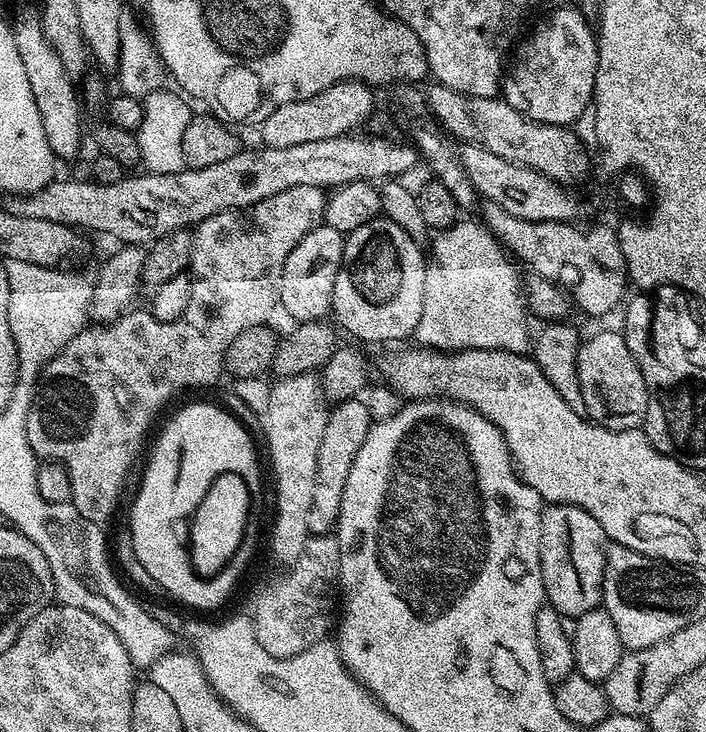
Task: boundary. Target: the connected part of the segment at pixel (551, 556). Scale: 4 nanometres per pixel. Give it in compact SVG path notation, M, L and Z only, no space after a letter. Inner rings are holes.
M553 504L540 514L540 569L547 603L565 618L601 607L604 598L604 549L602 526L578 506Z

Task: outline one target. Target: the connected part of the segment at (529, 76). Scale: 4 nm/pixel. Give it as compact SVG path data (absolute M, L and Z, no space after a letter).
M576 6L556 8L521 46L520 57L513 68L511 65L510 75L502 84L502 98L514 110L543 124L572 126L582 110L591 105L598 66L598 36L583 15L587 16Z

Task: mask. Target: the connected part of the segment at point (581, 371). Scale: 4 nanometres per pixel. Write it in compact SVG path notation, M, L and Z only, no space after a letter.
M619 331L600 332L581 343L578 350L578 382L582 386L583 411L595 423L615 432L643 425L648 387L642 378L642 370L638 370L638 362L634 362L634 354L630 354L630 346L626 346Z

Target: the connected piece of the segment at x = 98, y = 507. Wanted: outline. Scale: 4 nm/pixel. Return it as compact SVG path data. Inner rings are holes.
M290 186L290 190L282 190L280 194L274 194L270 198L262 198L253 208L241 208L222 214L214 214L210 218L203 220L201 224L195 225L192 232L192 263L190 265L190 275L192 278L192 293L190 294L190 306L186 306L186 314L169 324L158 324L147 322L148 324L124 324L125 322L113 322L110 324L96 324L95 326L84 327L78 335L70 338L66 346L44 367L44 373L36 385L36 393L32 399L32 404L28 407L28 417L26 418L26 438L34 450L37 458L45 461L57 460L70 474L70 490L72 499L70 503L76 507L78 514L90 522L103 525L104 520L108 520L116 512L116 507L120 504L120 495L124 492L124 483L128 480L128 471L132 468L132 463L136 460L136 455L140 452L140 447L144 444L144 435L148 432L148 427L156 420L156 415L168 404L168 399L175 392L180 392L183 388L204 388L207 384L215 382L222 376L224 369L224 355L244 330L250 327L267 325L272 316L272 311L277 311L280 303L280 287L282 286L282 266L286 266L286 258L290 258L290 250L310 234L310 230L319 228L324 219L324 201L326 199L325 189L318 186Z

